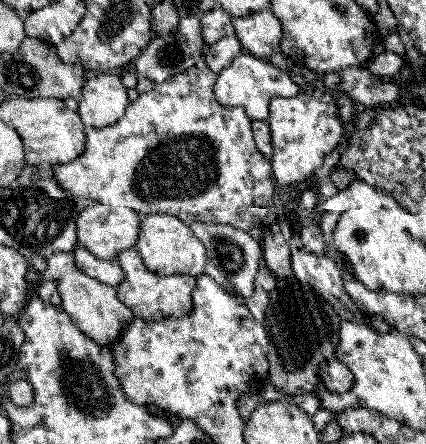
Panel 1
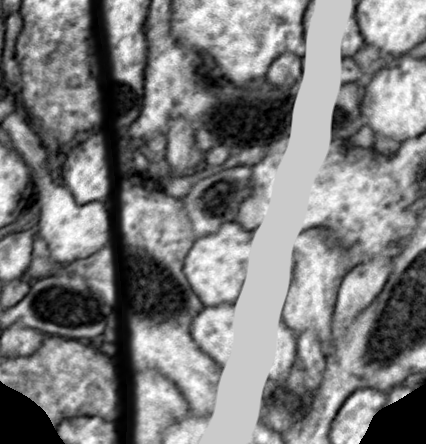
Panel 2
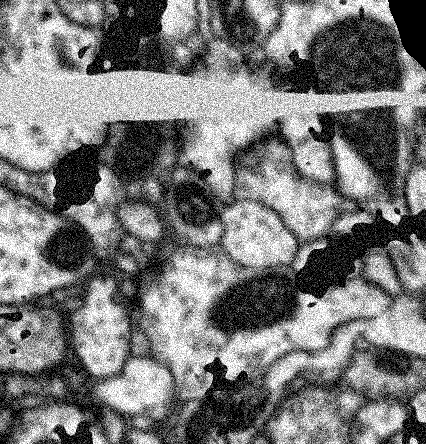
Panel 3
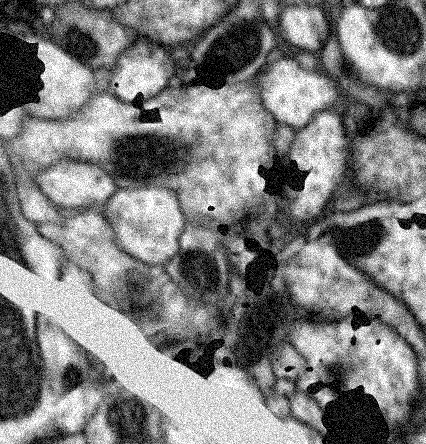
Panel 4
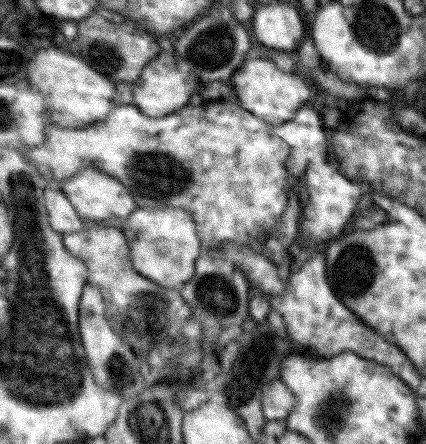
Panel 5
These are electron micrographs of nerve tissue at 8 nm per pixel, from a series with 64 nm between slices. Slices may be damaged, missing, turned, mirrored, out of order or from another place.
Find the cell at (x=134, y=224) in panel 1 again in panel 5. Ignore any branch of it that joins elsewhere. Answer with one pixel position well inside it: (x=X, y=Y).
(x=96, y=195)

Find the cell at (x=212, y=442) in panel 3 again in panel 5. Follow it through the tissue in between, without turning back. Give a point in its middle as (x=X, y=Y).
(x=242, y=8)

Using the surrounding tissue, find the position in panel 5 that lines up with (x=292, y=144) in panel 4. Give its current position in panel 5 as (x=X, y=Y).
(x=309, y=167)

